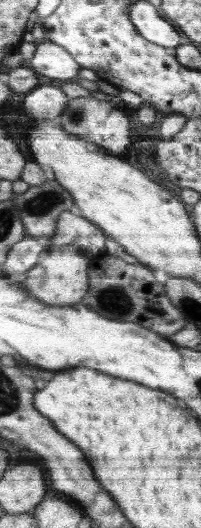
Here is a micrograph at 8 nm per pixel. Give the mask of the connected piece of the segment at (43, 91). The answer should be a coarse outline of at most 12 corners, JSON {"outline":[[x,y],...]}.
{"outline":[[54,85],[37,86],[24,99],[32,120],[53,120],[68,97]]}

